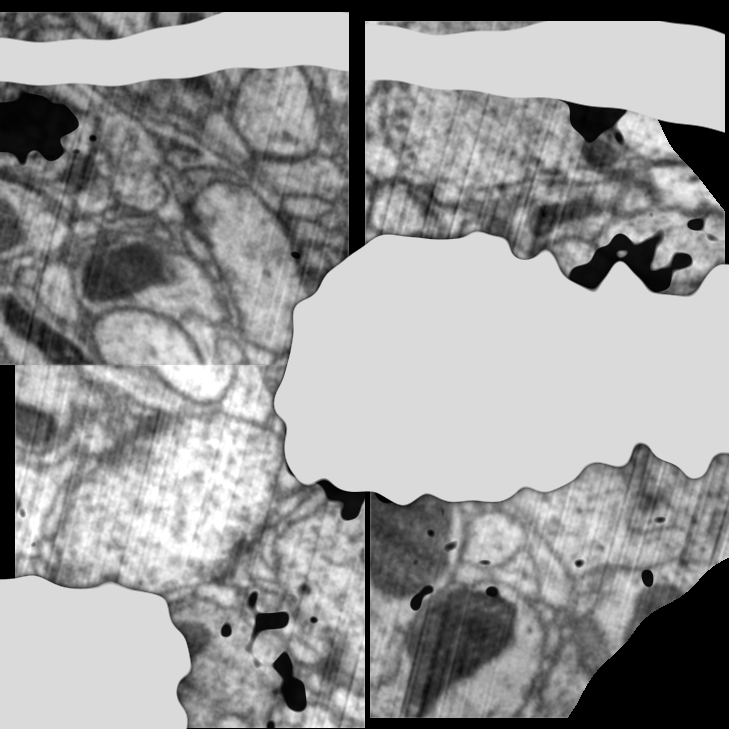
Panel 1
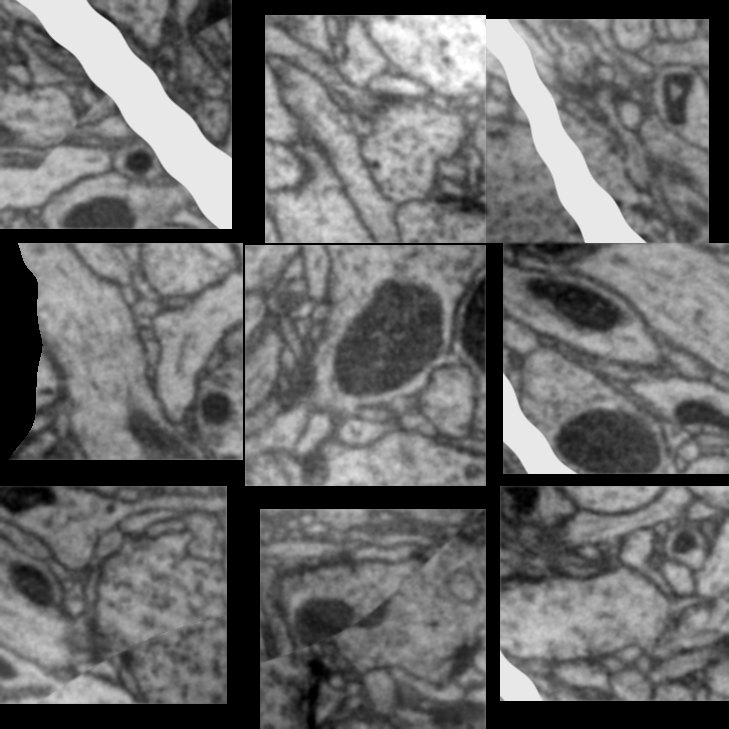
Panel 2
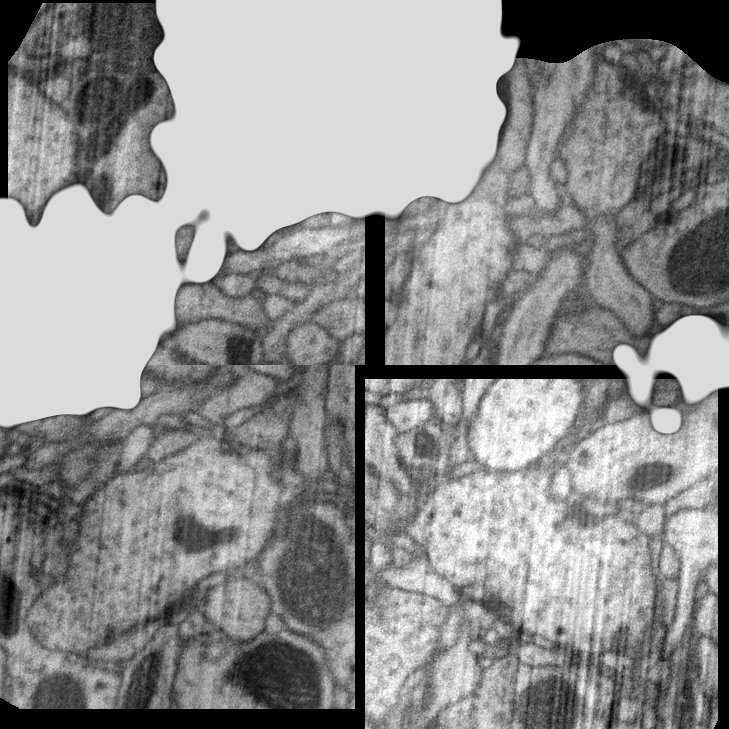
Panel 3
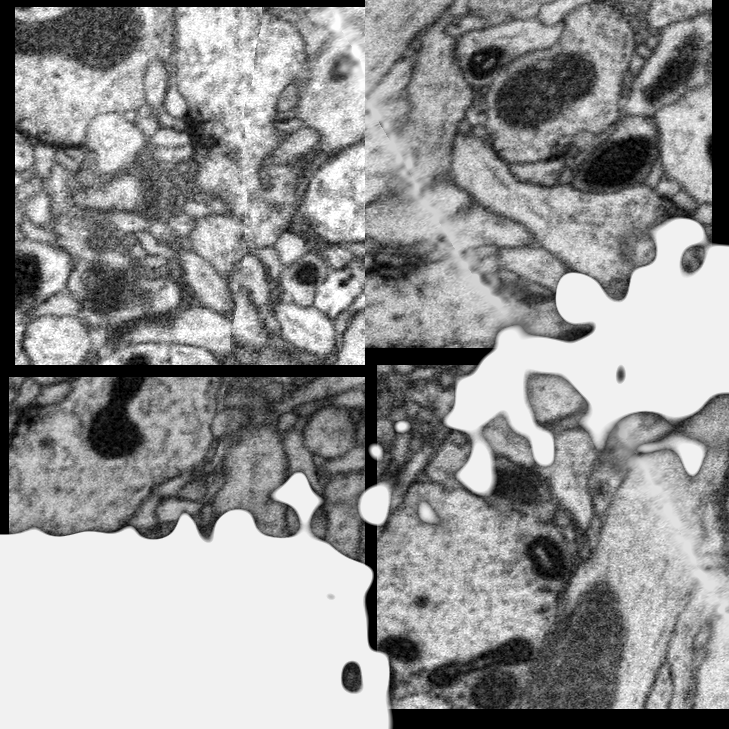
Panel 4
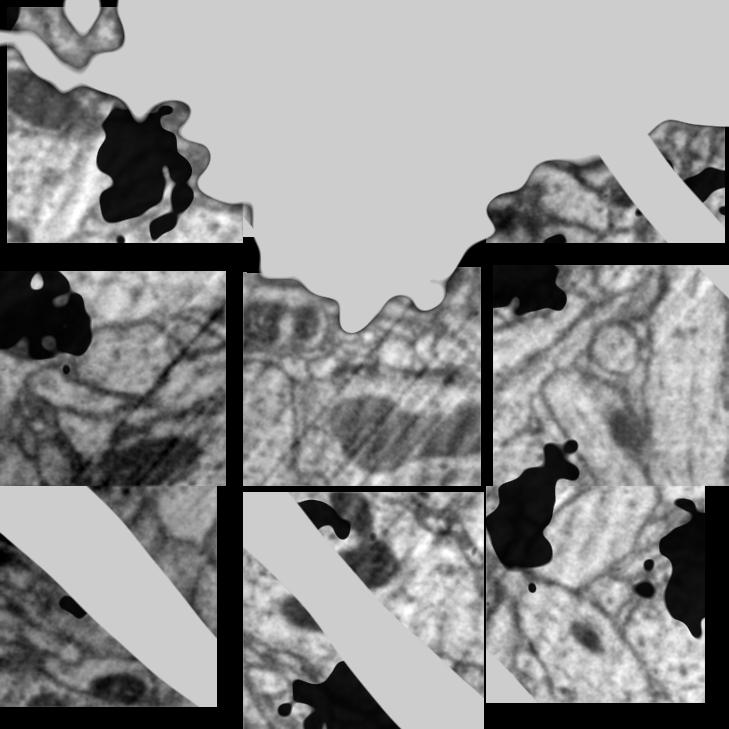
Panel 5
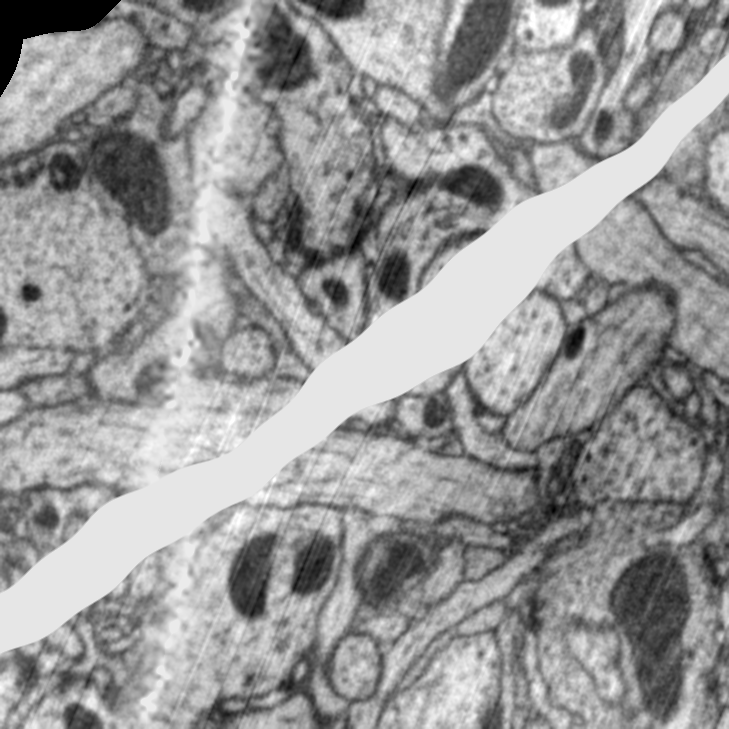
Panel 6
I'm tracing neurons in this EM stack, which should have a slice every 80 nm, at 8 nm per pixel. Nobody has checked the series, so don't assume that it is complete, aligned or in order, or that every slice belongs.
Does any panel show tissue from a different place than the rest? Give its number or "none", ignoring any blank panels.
none

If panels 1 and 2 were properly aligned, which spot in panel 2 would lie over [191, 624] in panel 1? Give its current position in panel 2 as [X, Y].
[307, 638]

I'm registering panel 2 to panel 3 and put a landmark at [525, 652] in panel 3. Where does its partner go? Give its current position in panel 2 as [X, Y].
[330, 648]

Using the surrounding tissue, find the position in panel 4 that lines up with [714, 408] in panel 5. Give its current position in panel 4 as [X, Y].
[221, 492]

